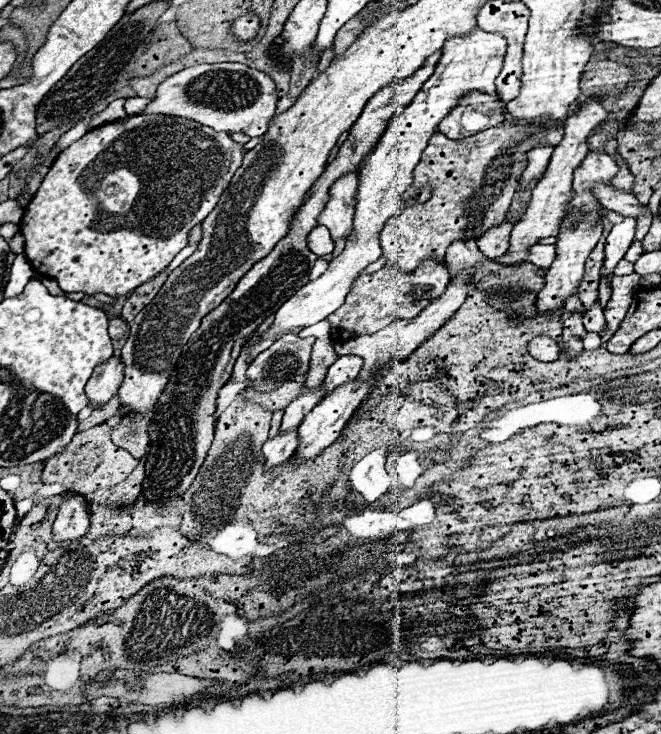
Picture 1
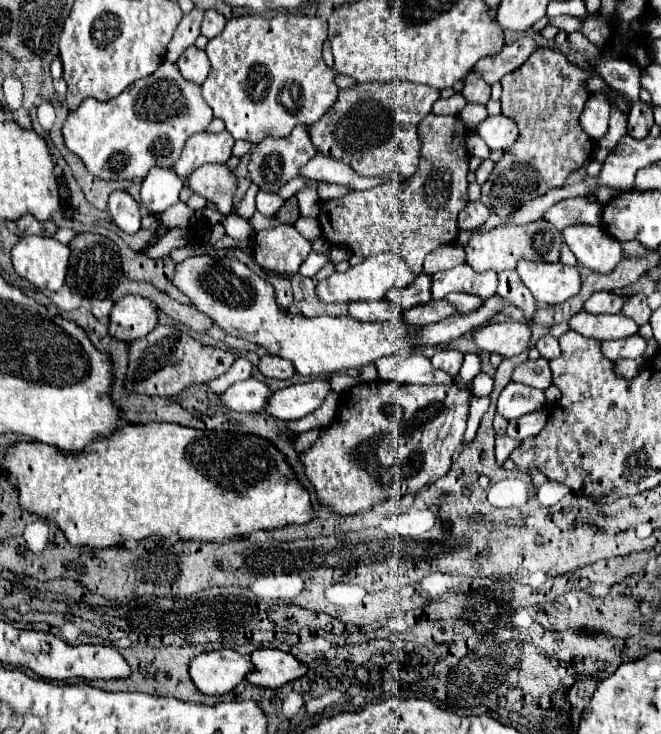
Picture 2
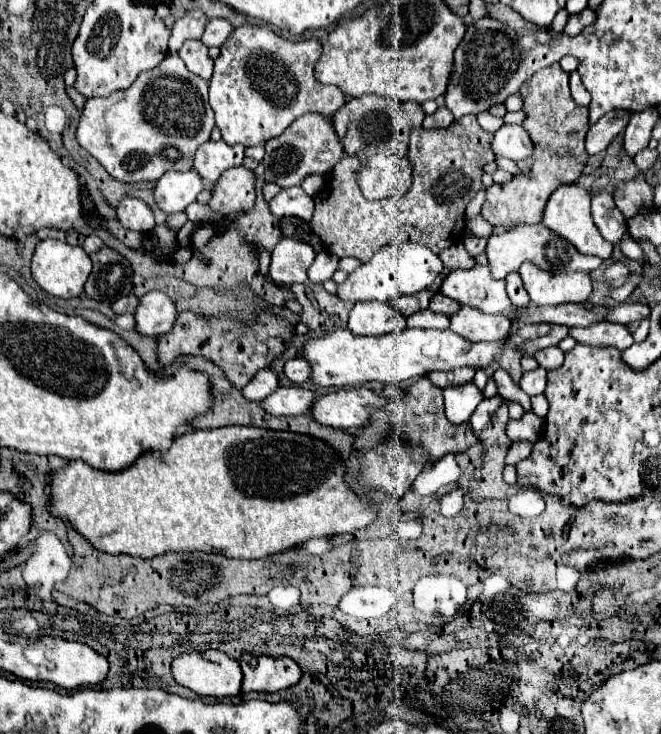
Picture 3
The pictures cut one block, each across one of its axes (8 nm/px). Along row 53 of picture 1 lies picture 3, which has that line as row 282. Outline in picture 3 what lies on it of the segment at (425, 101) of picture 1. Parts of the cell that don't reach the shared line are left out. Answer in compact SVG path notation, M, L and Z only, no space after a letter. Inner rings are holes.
M488 266L450 272L440 286L440 292L460 304L480 308L488 314L512 316L514 308L506 294L506 282L494 280Z

